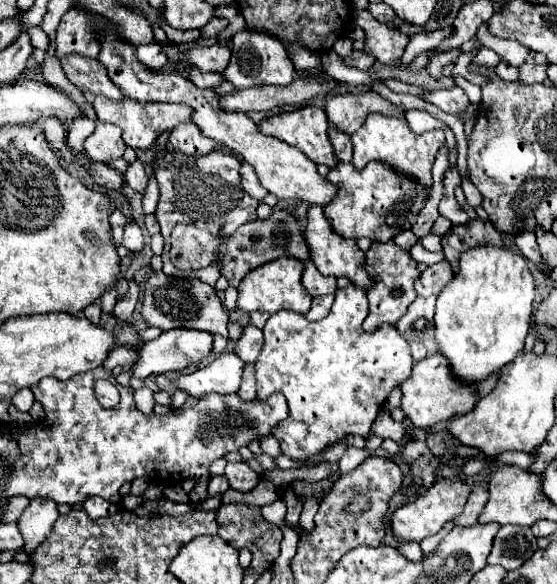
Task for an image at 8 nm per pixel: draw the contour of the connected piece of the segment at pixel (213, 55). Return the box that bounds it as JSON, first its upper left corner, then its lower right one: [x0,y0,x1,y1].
[164,44,232,72]

